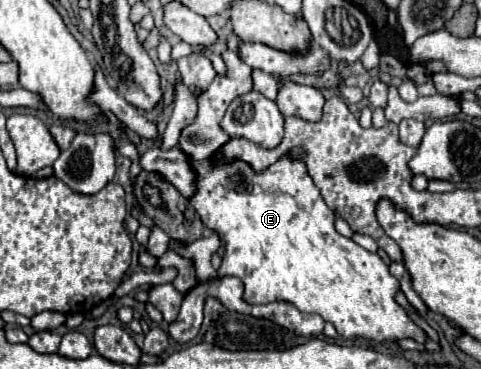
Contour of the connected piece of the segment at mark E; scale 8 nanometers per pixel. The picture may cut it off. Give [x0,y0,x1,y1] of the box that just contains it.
[179,50,429,344]

